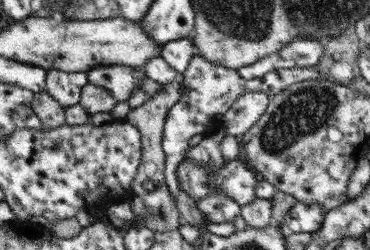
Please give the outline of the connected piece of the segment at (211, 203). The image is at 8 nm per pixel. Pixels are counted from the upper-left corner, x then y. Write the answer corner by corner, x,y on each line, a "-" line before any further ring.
213,191
206,197
197,199
194,205
205,223
232,223
240,213
240,206
221,191

